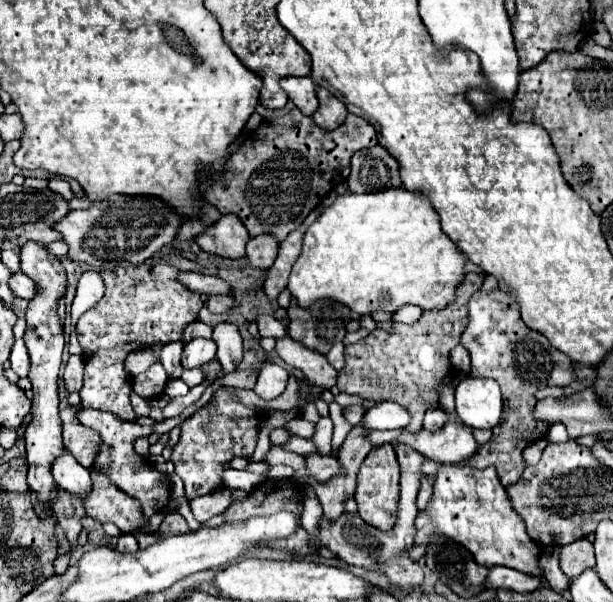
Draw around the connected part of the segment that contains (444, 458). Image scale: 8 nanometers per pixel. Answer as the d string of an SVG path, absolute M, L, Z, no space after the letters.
M447 422L441 430L435 430L435 432L421 430L417 436L415 432L409 432L405 428L387 430L387 432L371 430L369 436L375 444L383 444L383 442L409 444L413 450L421 452L425 458L431 458L441 464L463 462L471 458L479 448L471 434L471 428L453 424L453 422Z

